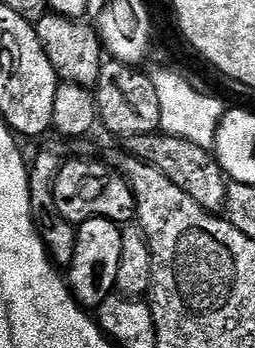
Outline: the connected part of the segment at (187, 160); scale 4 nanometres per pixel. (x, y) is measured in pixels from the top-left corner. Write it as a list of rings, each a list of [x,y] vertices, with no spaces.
[[[166,134],[132,136],[129,144],[131,144],[130,155],[134,159],[151,164],[161,174],[165,174],[169,182],[181,186],[181,190],[185,190],[185,194],[189,194],[189,198],[193,198],[193,202],[200,204],[206,212],[219,214],[224,211],[229,180],[220,168],[218,159],[210,151],[181,137]]]

